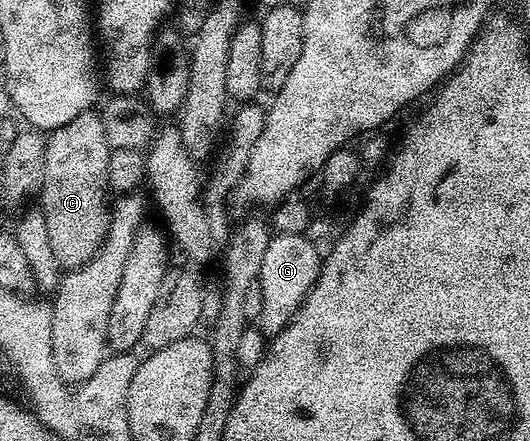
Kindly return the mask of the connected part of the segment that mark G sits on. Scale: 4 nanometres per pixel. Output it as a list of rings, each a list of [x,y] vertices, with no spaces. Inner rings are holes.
[[[274,234],[267,245],[267,253],[263,253],[263,265],[259,282],[263,289],[263,313],[259,320],[259,330],[262,335],[272,337],[277,335],[293,319],[293,314],[301,307],[302,301],[307,298],[309,291],[315,285],[317,274],[321,272],[323,255],[317,252],[315,244],[305,235]]]

